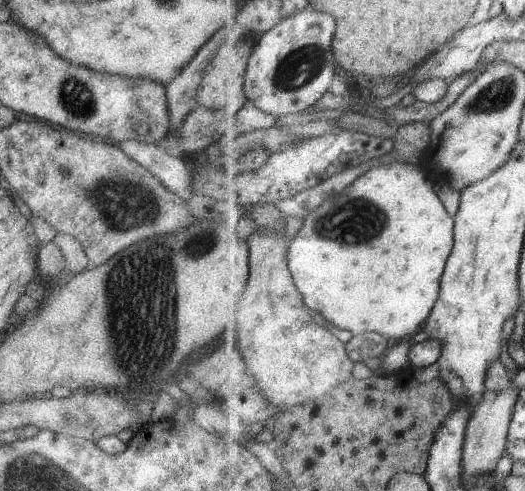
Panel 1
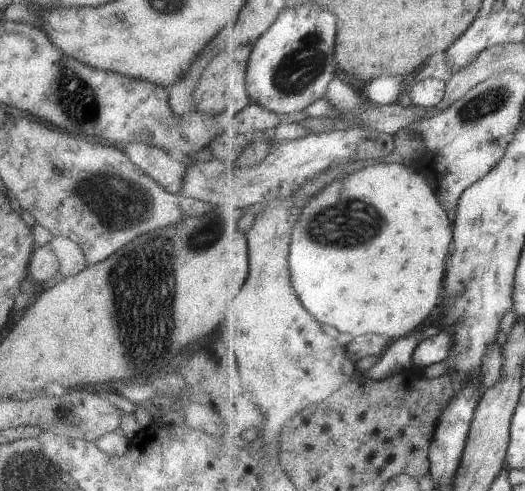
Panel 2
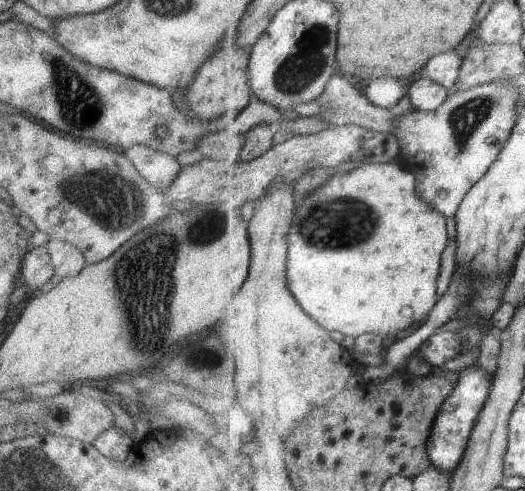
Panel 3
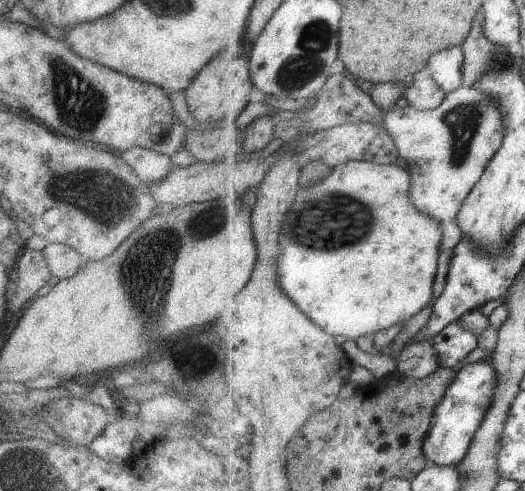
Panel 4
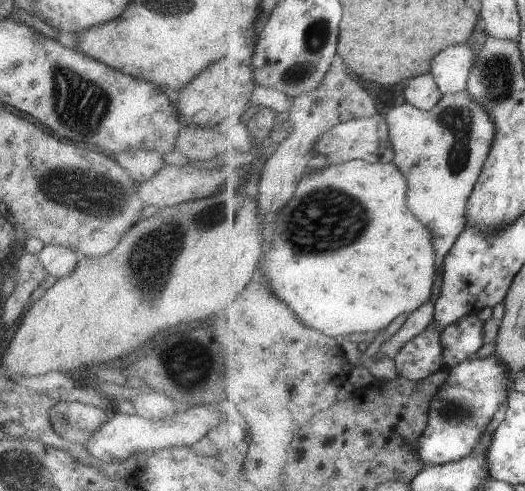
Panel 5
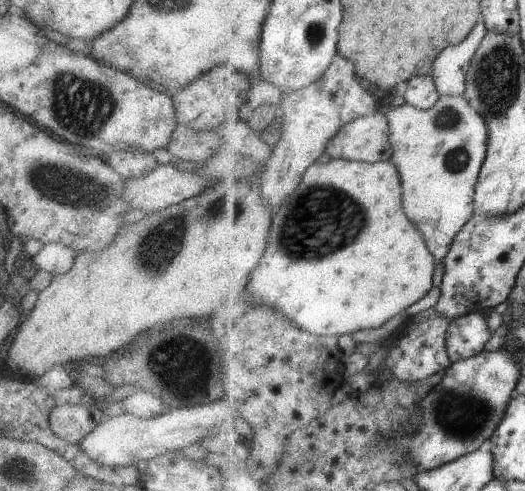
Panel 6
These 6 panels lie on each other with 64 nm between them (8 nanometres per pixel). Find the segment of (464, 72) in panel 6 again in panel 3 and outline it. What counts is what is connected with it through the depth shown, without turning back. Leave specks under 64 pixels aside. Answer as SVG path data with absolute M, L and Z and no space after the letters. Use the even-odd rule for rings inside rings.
M457 49L436 54L423 67L425 69L424 76L443 84L447 90L451 90L459 80L459 72L463 62L464 58L457 52Z

